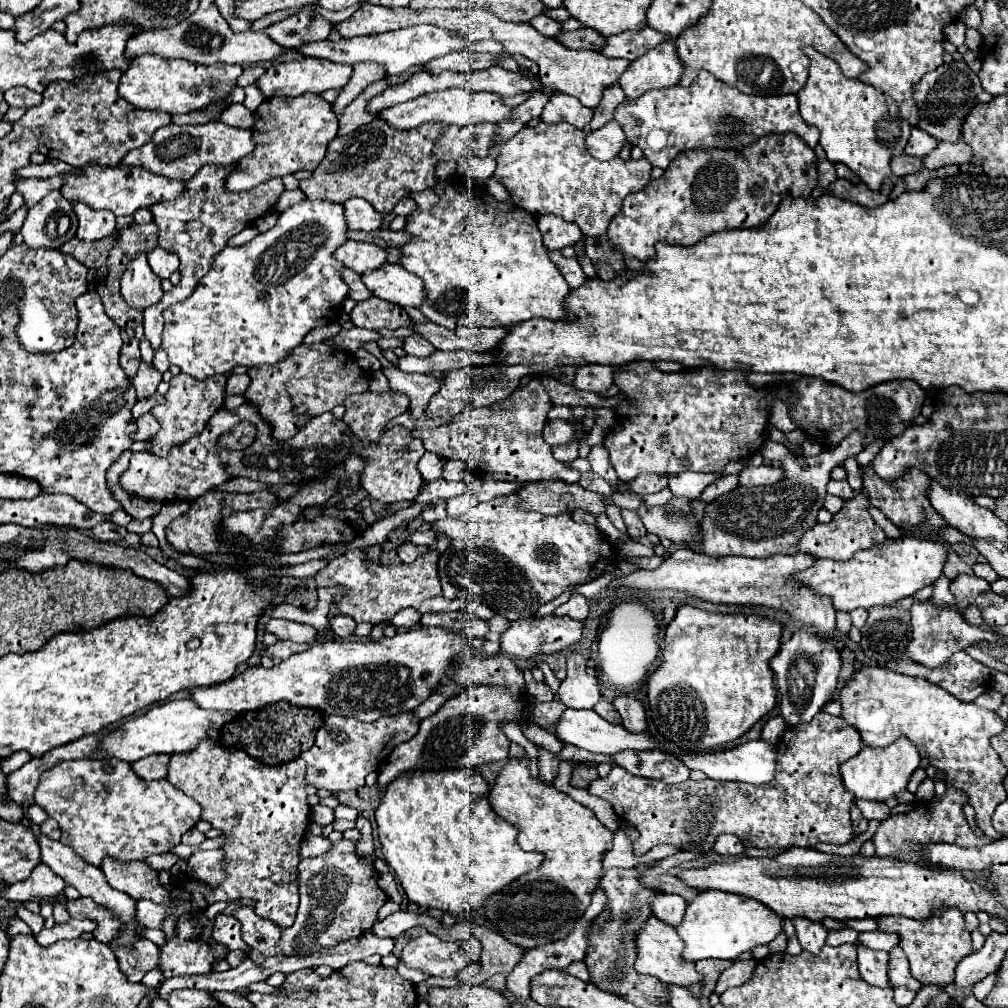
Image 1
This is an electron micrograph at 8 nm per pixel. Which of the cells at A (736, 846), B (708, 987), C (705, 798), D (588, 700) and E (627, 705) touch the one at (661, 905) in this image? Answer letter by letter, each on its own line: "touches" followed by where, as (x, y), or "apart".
A: apart
B: apart
C: apart
D: apart
E: apart

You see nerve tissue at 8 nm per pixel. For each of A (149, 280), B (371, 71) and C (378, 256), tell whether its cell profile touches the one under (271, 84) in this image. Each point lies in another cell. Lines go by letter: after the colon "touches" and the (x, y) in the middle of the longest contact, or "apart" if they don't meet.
A: apart
B: touches (349, 78)
C: apart

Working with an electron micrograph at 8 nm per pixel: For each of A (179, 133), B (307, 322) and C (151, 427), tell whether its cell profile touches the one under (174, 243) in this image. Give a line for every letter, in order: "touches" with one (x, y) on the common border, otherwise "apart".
A: touches (210, 164)
B: touches (188, 295)
C: apart

